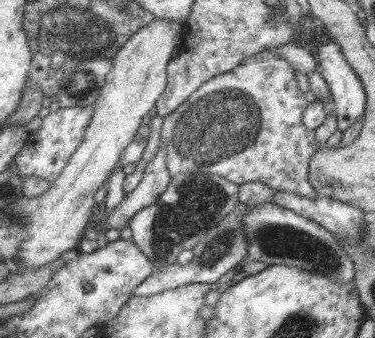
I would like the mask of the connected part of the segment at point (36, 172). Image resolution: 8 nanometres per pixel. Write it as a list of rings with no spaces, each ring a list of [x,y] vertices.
[[[75,106],[72,108],[61,108],[52,112],[44,119],[44,124],[38,131],[33,132],[21,154],[16,158],[19,172],[23,176],[37,176],[51,182],[57,181],[65,167],[71,164],[71,157],[77,149],[81,148],[87,130],[95,117],[95,106]]]

